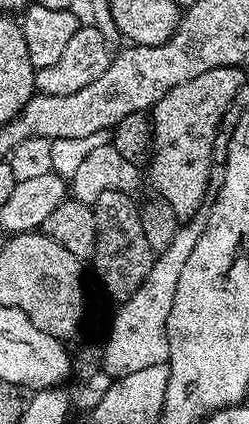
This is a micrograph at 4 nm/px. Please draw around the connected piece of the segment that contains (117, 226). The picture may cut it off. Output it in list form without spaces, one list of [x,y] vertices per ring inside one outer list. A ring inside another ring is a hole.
[[[126,189],[101,192],[101,196],[97,196],[93,203],[97,220],[97,244],[93,265],[104,292],[115,304],[126,302],[141,288],[157,255],[156,251],[151,249],[149,236],[145,236],[145,228],[141,228],[139,206],[127,193]]]

